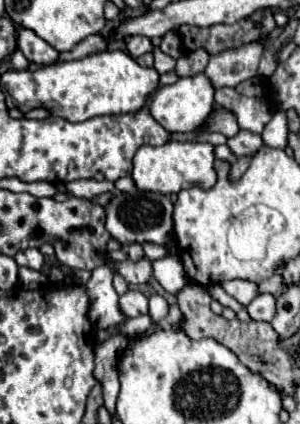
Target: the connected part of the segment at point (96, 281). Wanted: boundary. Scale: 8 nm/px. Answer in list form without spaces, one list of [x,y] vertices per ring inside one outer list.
[[[105,263],[99,265],[91,271],[91,279],[85,285],[89,297],[93,299],[89,317],[97,327],[115,327],[121,321],[125,321],[127,317],[123,315],[123,309],[119,307],[119,295],[115,293],[111,281],[115,275],[115,265],[113,263]]]

